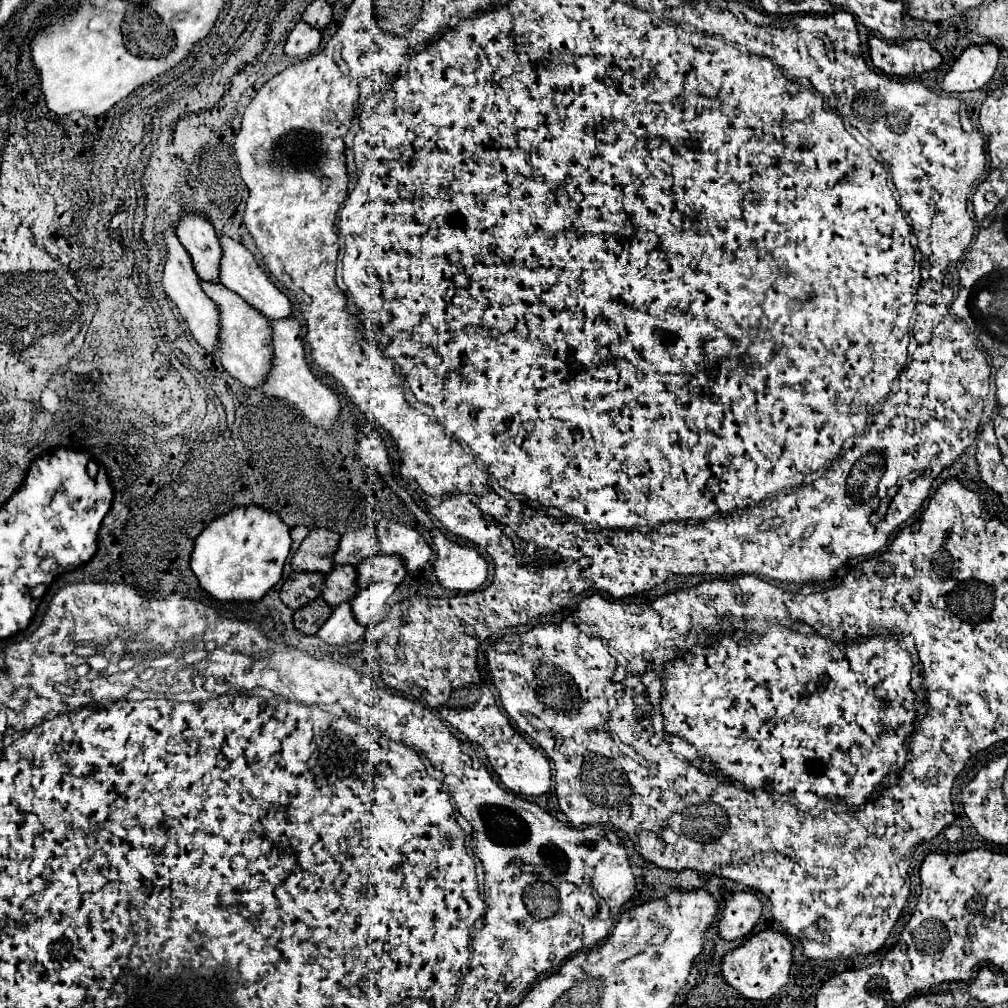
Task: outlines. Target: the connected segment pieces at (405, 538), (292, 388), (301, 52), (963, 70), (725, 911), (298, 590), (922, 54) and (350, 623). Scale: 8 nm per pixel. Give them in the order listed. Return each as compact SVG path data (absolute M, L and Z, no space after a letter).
M381 520L377 524L377 540L381 554L397 554L403 560L407 572L415 572L431 556L431 548L417 530L393 520Z
M285 318L285 320L275 320L271 322L271 346L273 346L273 366L267 378L263 380L257 390L265 396L275 396L279 400L289 402L291 406L299 408L317 428L333 430L335 420L339 416L339 400L333 390L329 390L323 382L319 382L311 368L305 362L305 352L303 352L303 342L299 336L299 322L295 318Z
M297 22L285 42L285 54L289 58L307 58L317 50L321 42L321 32L305 22Z
M973 44L963 50L945 74L941 88L949 94L979 90L993 78L997 62L999 50L995 44Z
M735 892L717 914L717 930L723 940L743 940L761 918L761 900L753 892Z
M291 572L281 588L281 600L291 610L299 610L301 606L313 602L321 594L323 574L319 572Z
M871 36L867 44L873 66L885 74L903 76L913 72L927 72L935 70L941 64L941 54L925 40L887 42L883 38Z
M349 602L339 604L329 616L329 620L321 626L321 632L317 632L317 636L325 644L337 644L337 646L357 642L363 634L365 634L365 628L357 624L357 620L353 618Z

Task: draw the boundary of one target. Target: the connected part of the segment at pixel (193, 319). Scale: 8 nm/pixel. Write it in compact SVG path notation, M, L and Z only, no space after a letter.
M167 228L163 230L163 242L165 242L165 250L167 250L167 258L165 258L165 268L163 268L162 285L173 302L179 302L179 310L189 326L189 332L193 334L193 338L209 352L215 352L215 344L217 344L217 332L219 332L219 310L217 304L213 304L213 300L209 300L209 296L199 288L199 276L195 274L193 262L189 260L189 254L185 252L185 248L179 244L175 230Z

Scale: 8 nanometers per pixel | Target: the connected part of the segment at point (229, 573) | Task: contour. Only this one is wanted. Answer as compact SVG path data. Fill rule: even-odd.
M239 506L233 508L229 514L225 514L223 518L213 520L199 534L191 556L191 570L195 572L199 586L219 602L257 602L265 596L265 592L269 592L279 582L289 548L291 548L289 528L285 528L285 524L277 514L267 512L259 506L249 506L249 508Z

